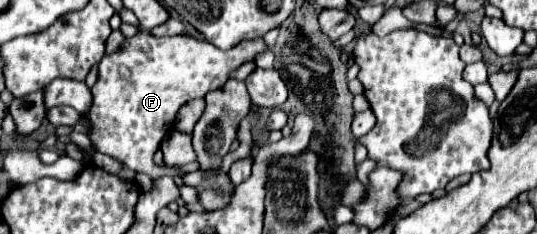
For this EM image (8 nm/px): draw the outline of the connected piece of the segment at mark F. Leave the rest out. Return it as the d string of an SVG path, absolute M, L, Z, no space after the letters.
M141 31L127 39L121 51L101 59L99 77L91 89L93 105L81 115L81 121L77 123L77 129L73 127L73 131L87 135L95 151L115 157L136 173L145 173L155 179L161 176L183 177L181 173L184 172L176 167L160 167L153 163L153 153L167 131L171 131L179 107L219 89L229 81L233 71L247 61L255 61L255 57L263 51L267 51L263 37L241 41L229 51L223 51L209 41L189 35L153 37L149 31Z

